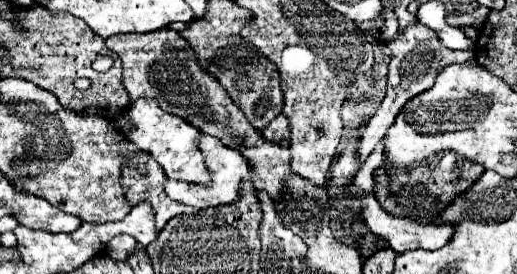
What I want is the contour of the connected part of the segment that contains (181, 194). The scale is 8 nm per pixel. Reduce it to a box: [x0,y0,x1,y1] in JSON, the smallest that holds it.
[165,135,251,205]

